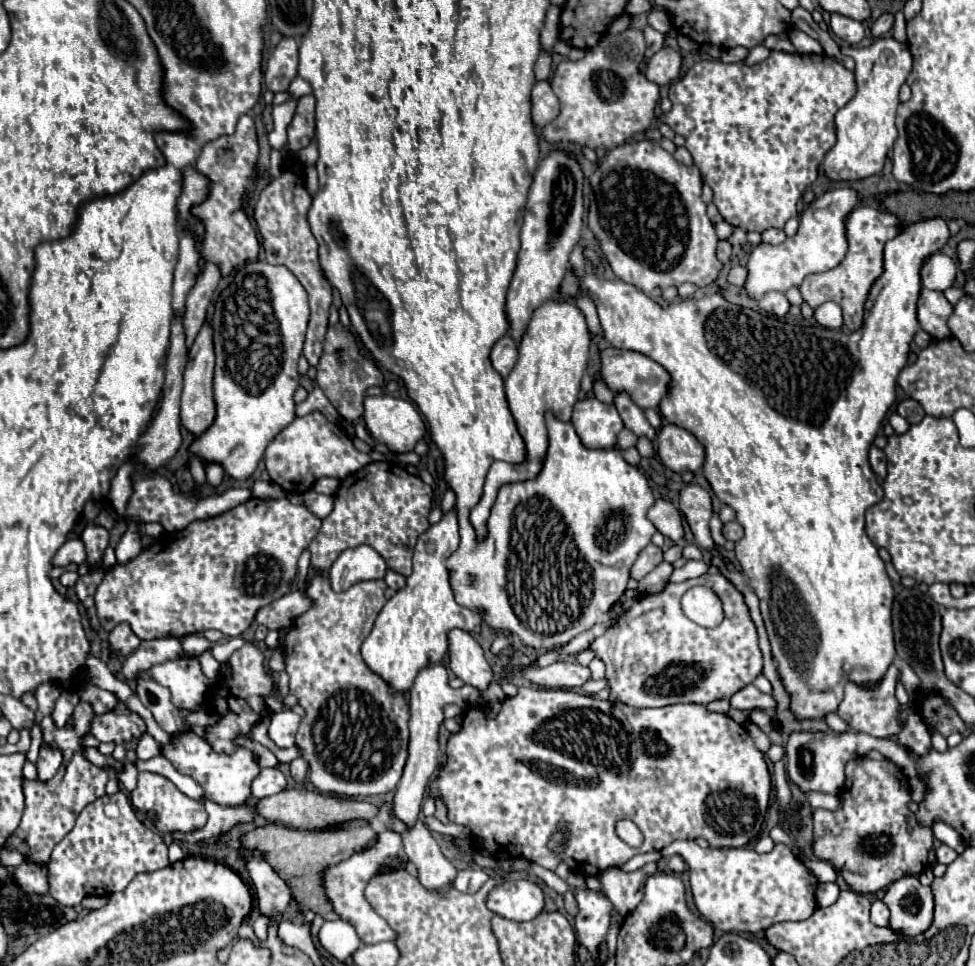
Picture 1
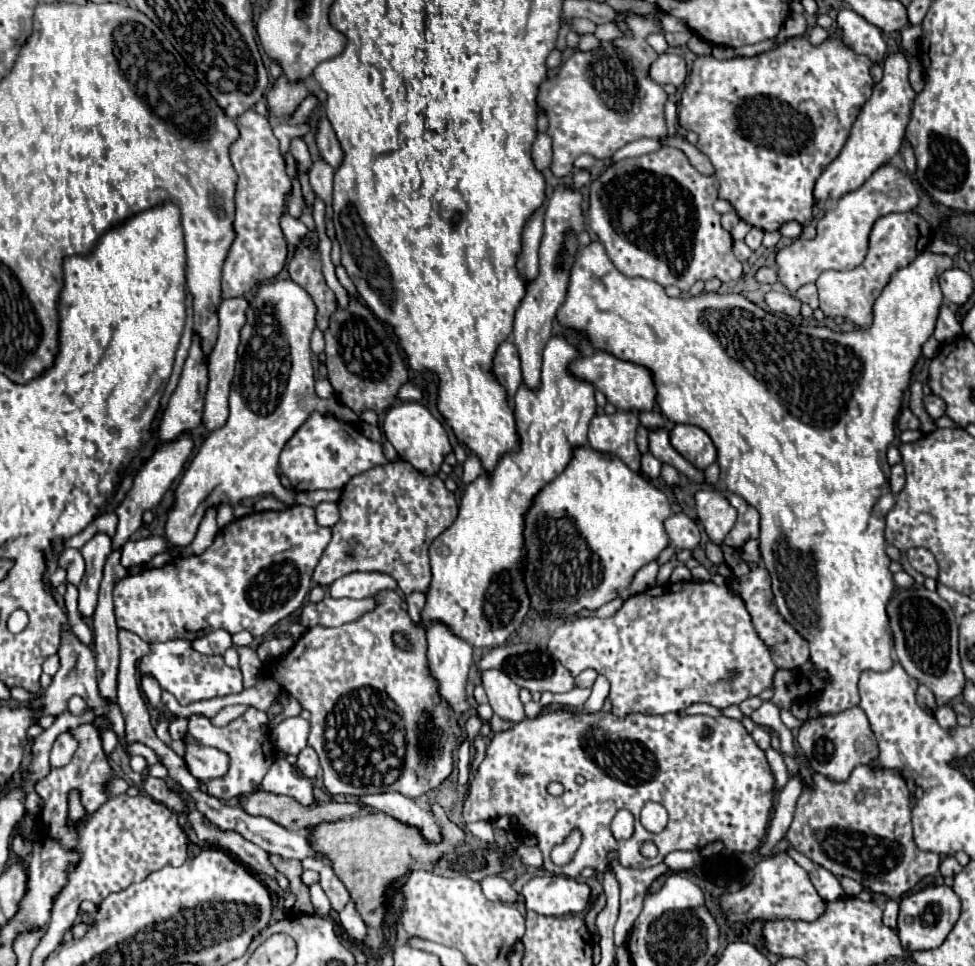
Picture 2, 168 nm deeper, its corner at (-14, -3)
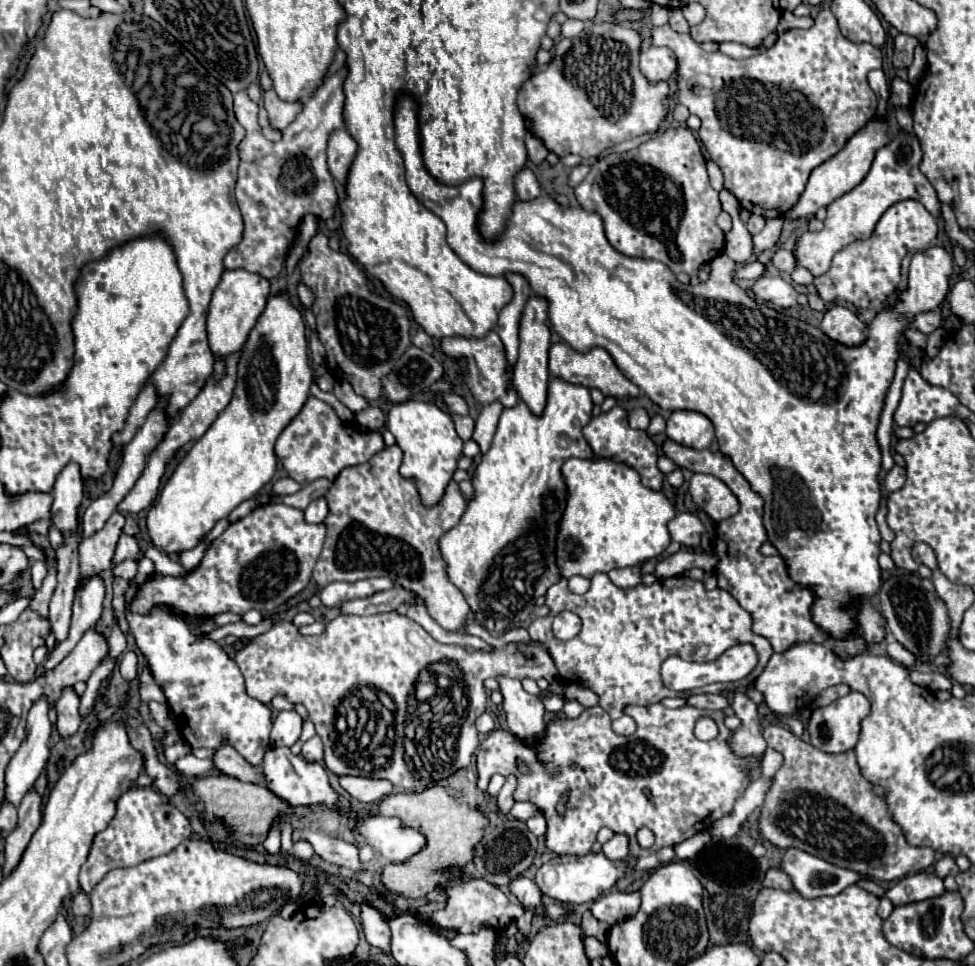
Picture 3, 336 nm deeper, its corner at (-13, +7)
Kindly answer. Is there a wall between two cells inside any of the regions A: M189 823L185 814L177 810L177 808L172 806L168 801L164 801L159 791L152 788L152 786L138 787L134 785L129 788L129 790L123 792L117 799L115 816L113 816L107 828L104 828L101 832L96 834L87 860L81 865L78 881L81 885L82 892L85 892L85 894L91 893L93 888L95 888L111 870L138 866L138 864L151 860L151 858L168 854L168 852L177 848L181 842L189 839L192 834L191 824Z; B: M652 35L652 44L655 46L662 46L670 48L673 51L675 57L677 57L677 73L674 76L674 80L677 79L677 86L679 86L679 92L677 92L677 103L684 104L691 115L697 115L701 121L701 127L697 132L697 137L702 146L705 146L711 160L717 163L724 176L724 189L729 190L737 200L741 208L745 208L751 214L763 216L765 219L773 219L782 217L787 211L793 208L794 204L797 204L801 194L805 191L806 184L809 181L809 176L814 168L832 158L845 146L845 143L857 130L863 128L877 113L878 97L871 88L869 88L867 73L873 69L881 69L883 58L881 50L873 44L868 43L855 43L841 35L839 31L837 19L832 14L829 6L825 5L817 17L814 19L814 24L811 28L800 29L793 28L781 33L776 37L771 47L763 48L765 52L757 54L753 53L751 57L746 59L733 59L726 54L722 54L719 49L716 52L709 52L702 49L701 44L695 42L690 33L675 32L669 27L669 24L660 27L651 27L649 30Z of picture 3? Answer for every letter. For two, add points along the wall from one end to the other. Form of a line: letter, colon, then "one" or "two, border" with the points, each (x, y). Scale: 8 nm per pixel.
A: one
B: one

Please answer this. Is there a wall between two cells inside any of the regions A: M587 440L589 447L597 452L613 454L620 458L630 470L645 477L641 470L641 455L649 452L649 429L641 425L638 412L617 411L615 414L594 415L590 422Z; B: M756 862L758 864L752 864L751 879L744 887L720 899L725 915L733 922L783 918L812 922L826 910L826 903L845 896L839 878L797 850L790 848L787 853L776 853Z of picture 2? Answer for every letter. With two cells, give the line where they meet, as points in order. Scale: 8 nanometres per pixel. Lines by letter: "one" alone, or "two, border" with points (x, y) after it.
A: two, border (641, 425), (636, 429), (635, 435), (636, 447), (641, 454)
B: two, border (787, 852), (806, 871), (813, 888), (826, 902)

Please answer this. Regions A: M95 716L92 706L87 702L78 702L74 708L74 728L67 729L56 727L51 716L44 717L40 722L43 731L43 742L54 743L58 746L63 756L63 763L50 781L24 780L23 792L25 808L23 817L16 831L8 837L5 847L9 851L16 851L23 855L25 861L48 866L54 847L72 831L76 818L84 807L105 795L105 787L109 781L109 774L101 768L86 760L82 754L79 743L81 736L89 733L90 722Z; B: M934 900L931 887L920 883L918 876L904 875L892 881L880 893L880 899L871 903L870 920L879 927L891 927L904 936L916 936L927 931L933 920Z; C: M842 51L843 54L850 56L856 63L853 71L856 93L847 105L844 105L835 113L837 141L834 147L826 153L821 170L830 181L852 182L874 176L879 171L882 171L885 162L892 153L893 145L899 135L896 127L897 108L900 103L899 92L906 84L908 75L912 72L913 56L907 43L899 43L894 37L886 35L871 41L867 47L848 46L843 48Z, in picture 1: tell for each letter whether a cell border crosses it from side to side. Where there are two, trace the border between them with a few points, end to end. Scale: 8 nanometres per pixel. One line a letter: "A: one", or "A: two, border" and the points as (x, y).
A: one
B: two, border (880, 898), (889, 910), (889, 925)
C: one

